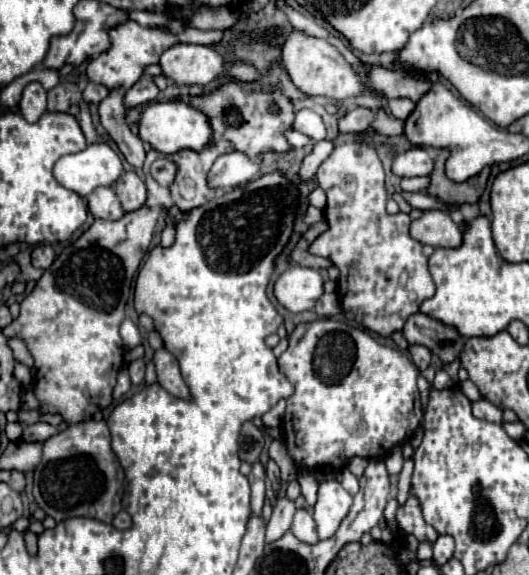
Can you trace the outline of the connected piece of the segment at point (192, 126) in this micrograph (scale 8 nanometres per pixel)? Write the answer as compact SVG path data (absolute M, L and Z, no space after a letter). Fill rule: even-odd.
M166 101L166 103L150 103L142 109L140 119L138 119L138 135L142 141L150 143L152 149L170 155L176 153L180 149L194 149L200 151L208 145L210 139L210 123L208 117L194 111L190 105L182 103L182 101Z

